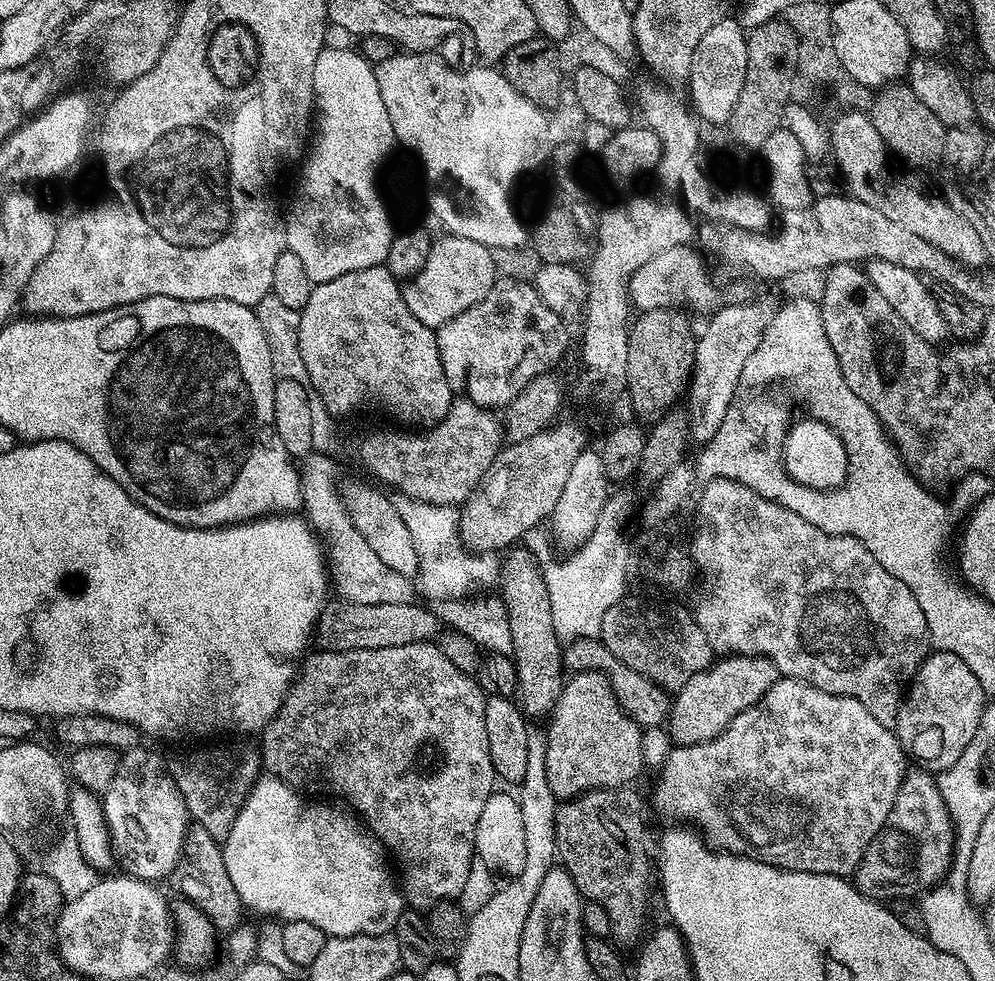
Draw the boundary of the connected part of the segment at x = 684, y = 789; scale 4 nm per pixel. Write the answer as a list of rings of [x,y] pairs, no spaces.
[[[781,678],[774,686],[770,686],[767,694],[754,707],[738,714],[738,718],[734,718],[734,722],[730,722],[730,726],[722,730],[722,734],[701,744],[673,747],[664,763],[659,765],[660,777],[656,780],[656,793],[652,800],[658,811],[673,816],[676,819],[673,821],[676,822],[692,822],[688,820],[698,819],[700,812],[708,816],[710,823],[728,831],[724,836],[723,847],[738,856],[749,856],[752,860],[760,860],[775,868],[784,868],[788,872],[813,872],[848,878],[862,862],[870,842],[888,823],[888,816],[892,813],[900,784],[906,775],[904,760],[906,761],[906,753],[895,731],[889,725],[878,722],[878,718],[874,718],[874,714],[870,714],[870,710],[866,710],[862,702],[849,696],[823,692],[812,684],[804,683],[800,678]]]

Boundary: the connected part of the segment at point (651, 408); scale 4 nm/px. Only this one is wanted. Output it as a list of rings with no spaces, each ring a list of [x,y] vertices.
[[[657,306],[639,313],[640,317],[631,321],[628,330],[628,365],[626,374],[628,382],[626,393],[632,399],[632,412],[641,425],[657,424],[672,408],[677,407],[676,400],[685,395],[690,384],[692,368],[696,365],[697,337],[692,336],[692,324],[688,321],[689,313],[676,306]]]

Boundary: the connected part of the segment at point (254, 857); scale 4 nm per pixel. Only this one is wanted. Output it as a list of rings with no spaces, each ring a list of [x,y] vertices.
[[[264,774],[257,780],[238,818],[234,818],[234,826],[222,842],[226,874],[230,874],[234,890],[238,890],[238,898],[245,909],[253,908],[268,916],[264,918],[314,922],[325,937],[383,936],[391,933],[406,909],[406,901],[394,876],[392,881],[388,873],[389,857],[384,845],[371,828],[347,807],[315,804],[312,800],[315,799],[305,798],[297,789],[274,775]]]

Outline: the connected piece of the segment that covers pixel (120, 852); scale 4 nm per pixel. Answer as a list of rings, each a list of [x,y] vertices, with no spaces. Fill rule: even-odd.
[[[132,748],[127,753],[126,751],[120,757],[120,765],[114,774],[114,782],[110,782],[110,786],[102,793],[102,803],[104,805],[104,817],[108,823],[108,832],[112,836],[112,851],[114,860],[117,865],[121,864],[123,871],[129,876],[137,876],[140,880],[149,882],[167,881],[171,877],[172,872],[176,868],[176,863],[180,860],[180,855],[184,849],[184,839],[190,827],[190,817],[188,815],[188,807],[182,798],[182,794],[178,790],[178,786],[174,782],[174,778],[168,772],[168,766],[165,757],[160,757],[158,753],[151,752],[148,748]]]

